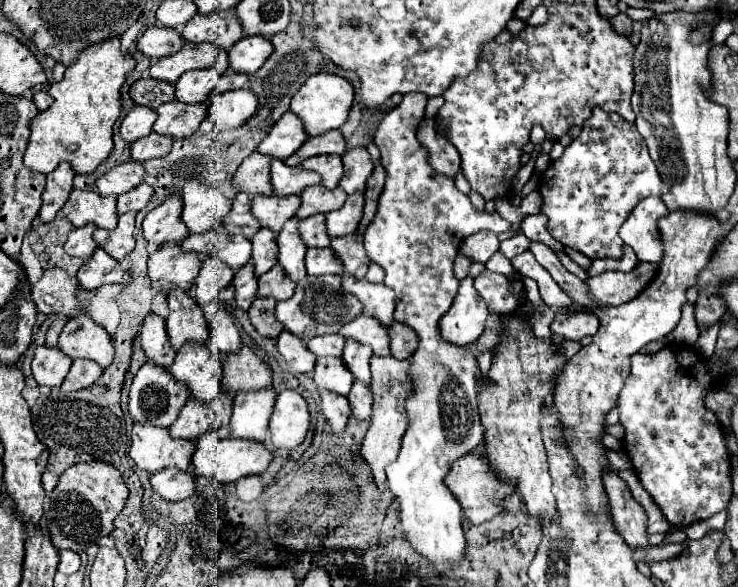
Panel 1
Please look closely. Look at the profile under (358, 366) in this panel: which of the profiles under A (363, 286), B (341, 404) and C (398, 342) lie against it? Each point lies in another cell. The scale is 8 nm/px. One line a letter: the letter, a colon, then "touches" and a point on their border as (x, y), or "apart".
A: apart
B: apart
C: apart

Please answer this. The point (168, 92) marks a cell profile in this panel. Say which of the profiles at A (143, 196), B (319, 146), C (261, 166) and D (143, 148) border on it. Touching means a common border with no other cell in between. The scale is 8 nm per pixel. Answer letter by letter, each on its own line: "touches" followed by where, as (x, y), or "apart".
A: apart
B: apart
C: apart
D: apart

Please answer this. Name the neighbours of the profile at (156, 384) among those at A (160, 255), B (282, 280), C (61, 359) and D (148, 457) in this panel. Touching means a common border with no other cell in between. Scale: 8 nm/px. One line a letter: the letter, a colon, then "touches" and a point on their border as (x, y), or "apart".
A: apart
B: apart
C: apart
D: touches (152, 424)

